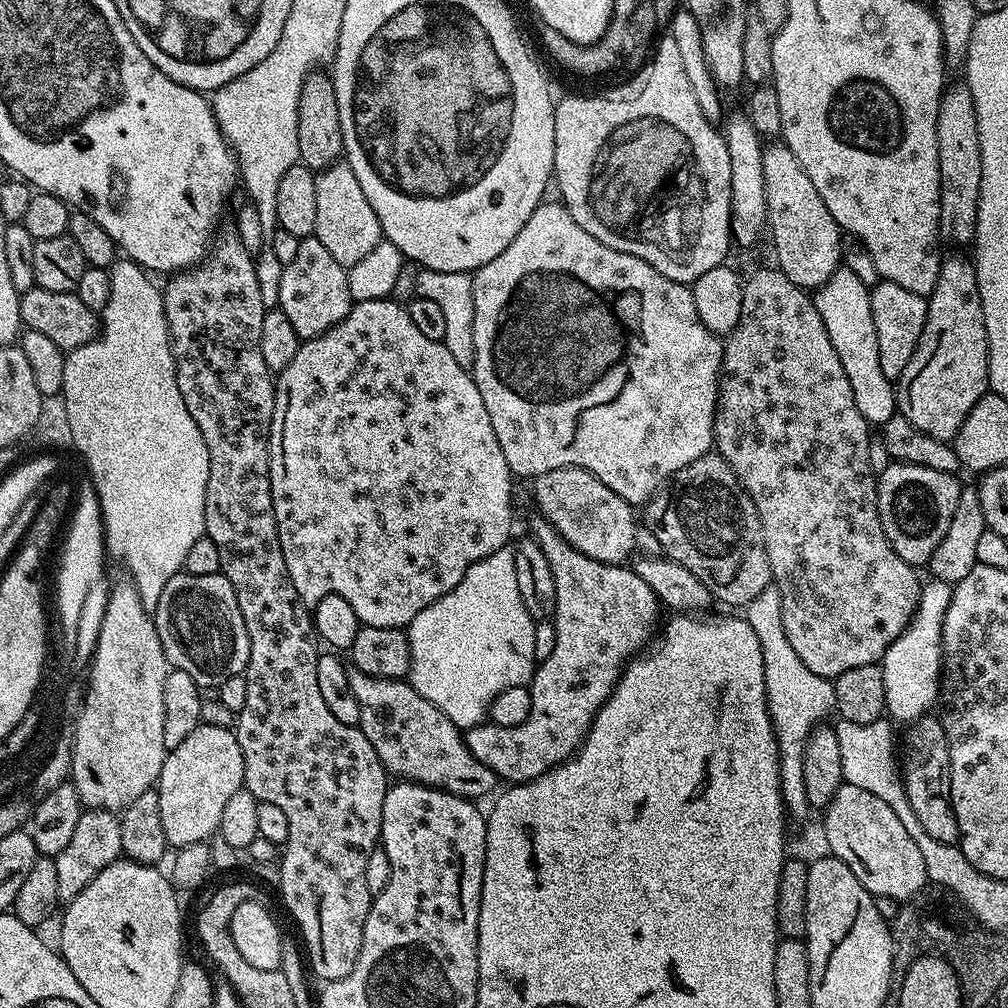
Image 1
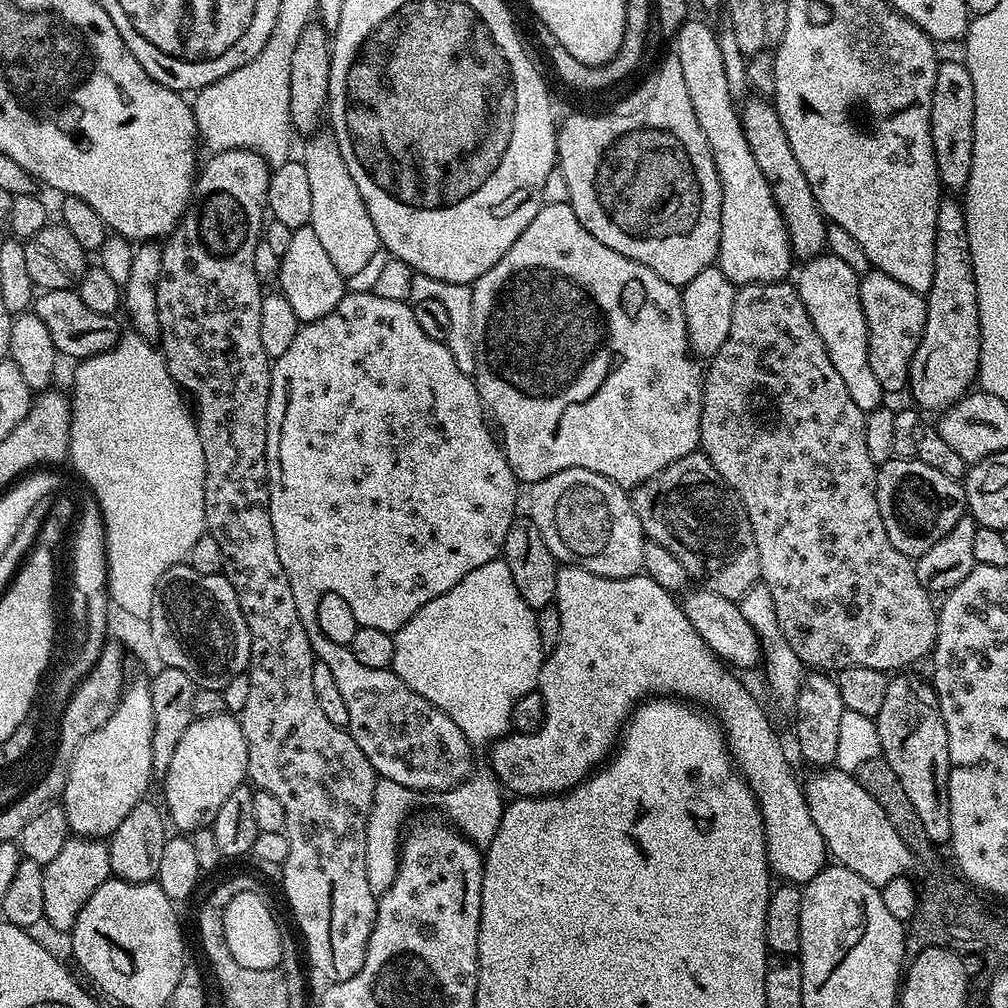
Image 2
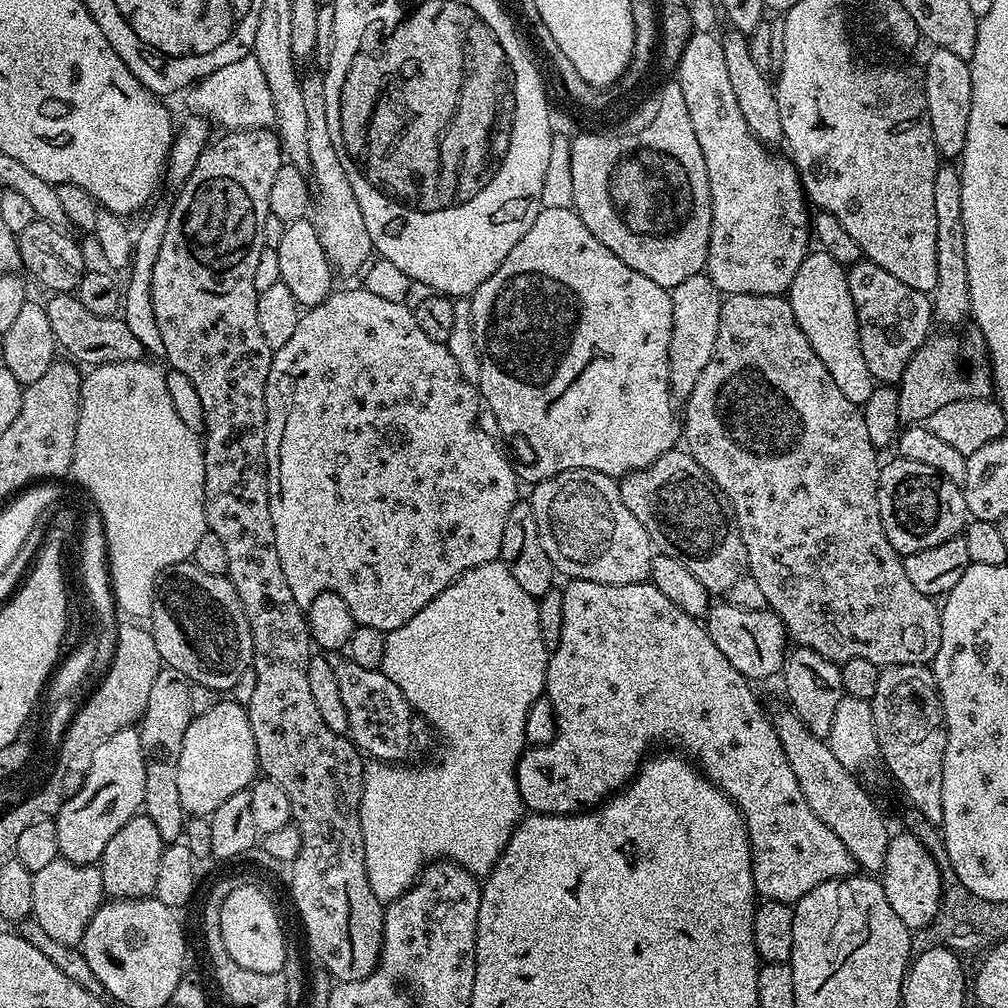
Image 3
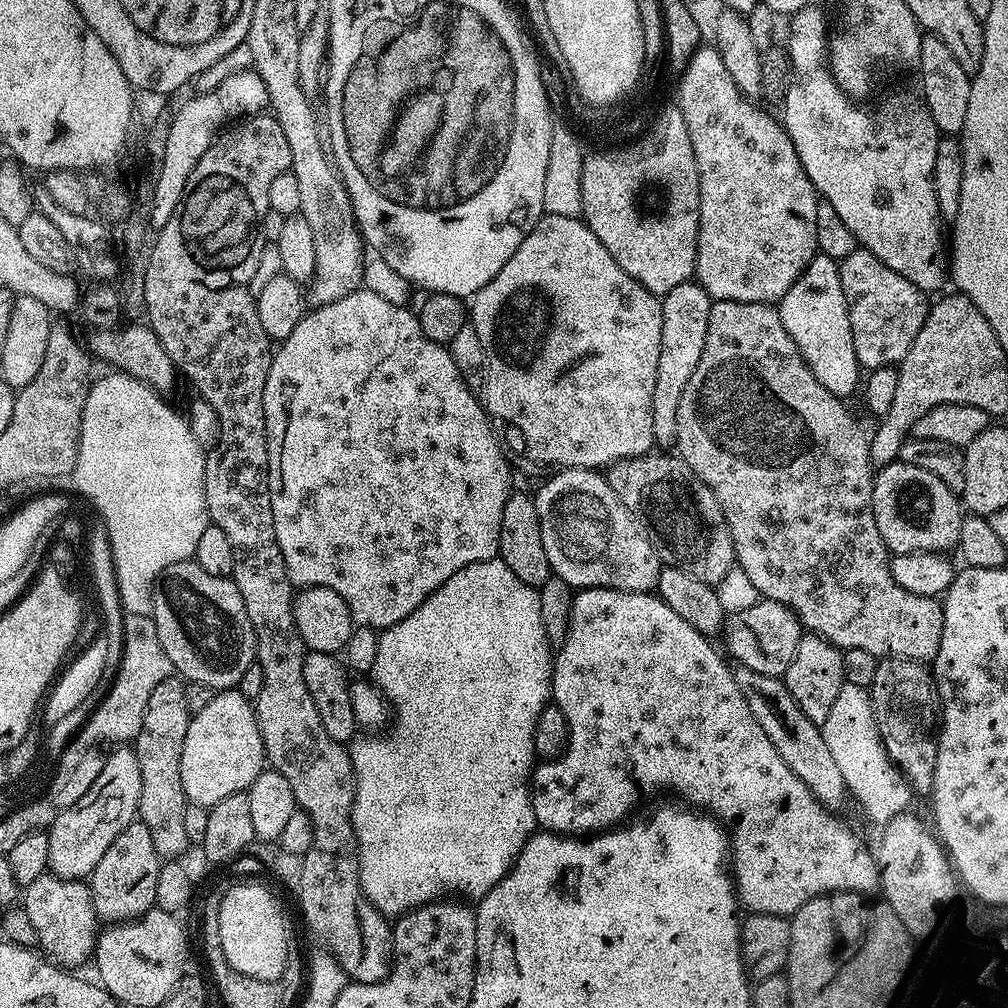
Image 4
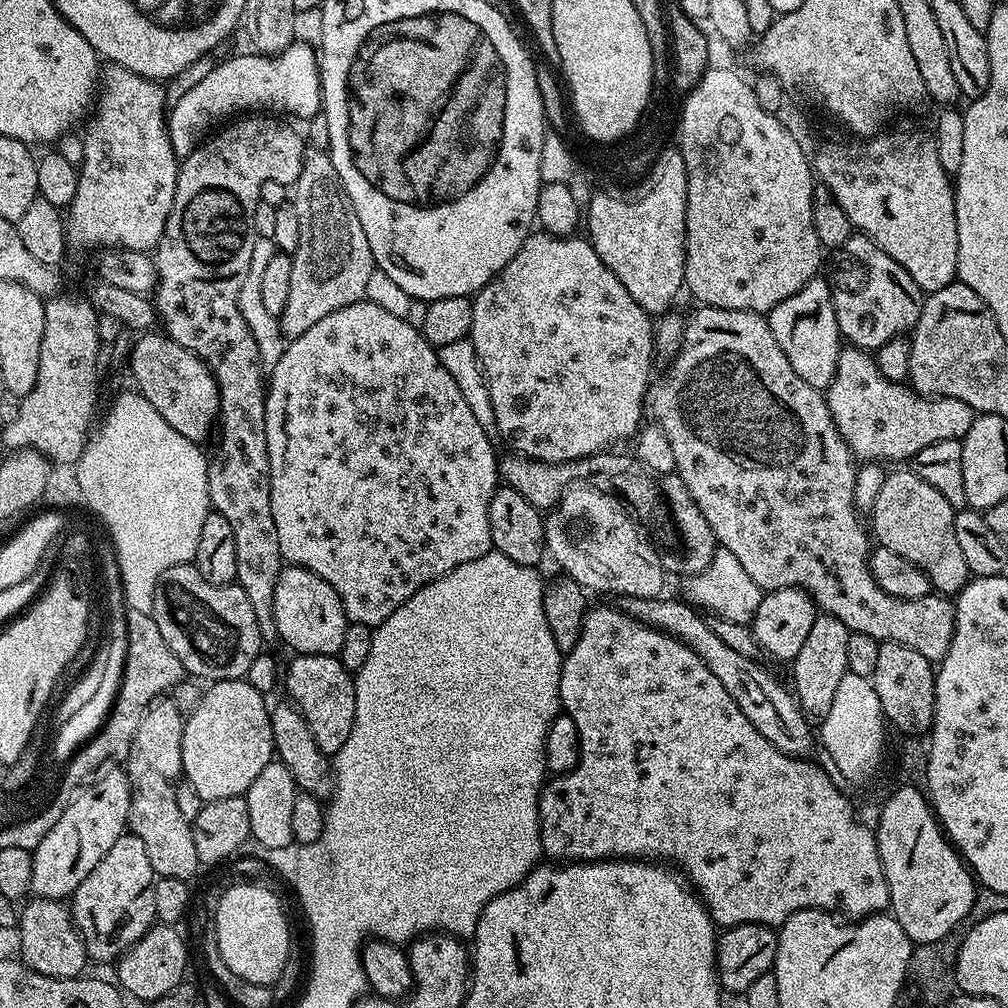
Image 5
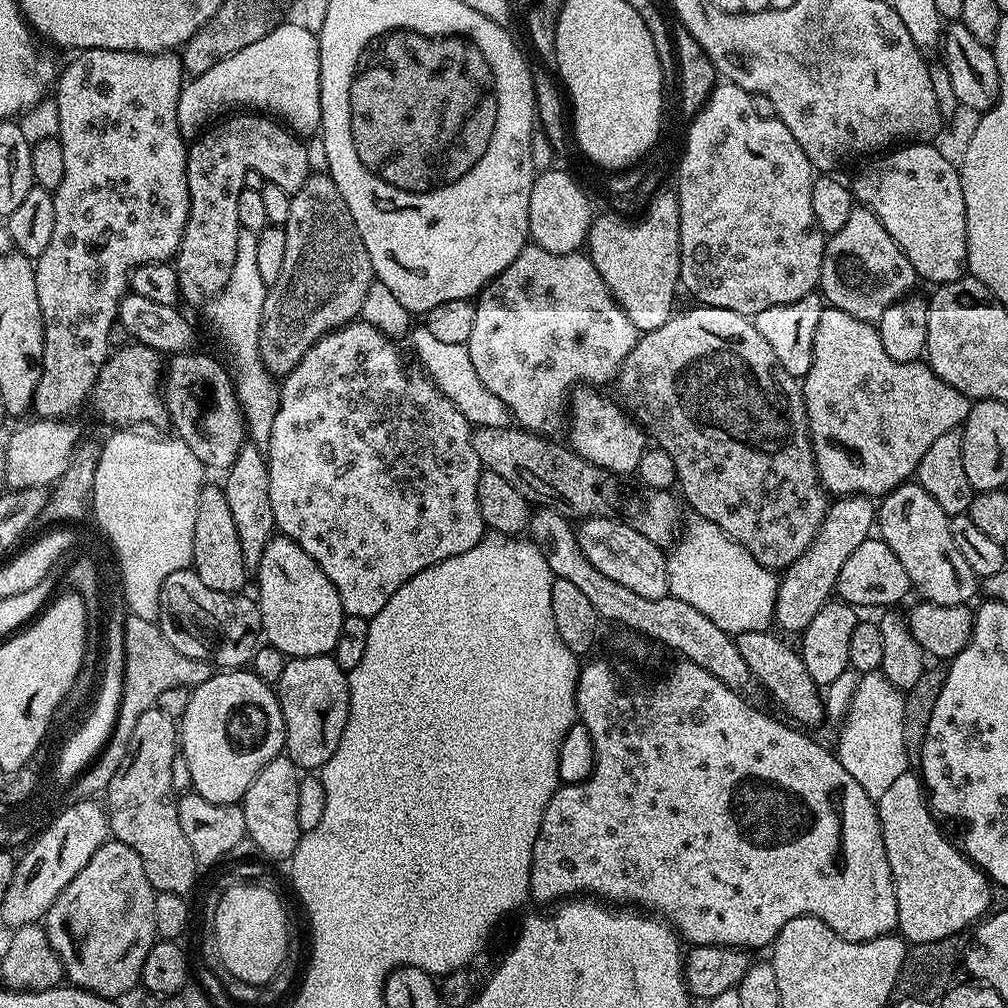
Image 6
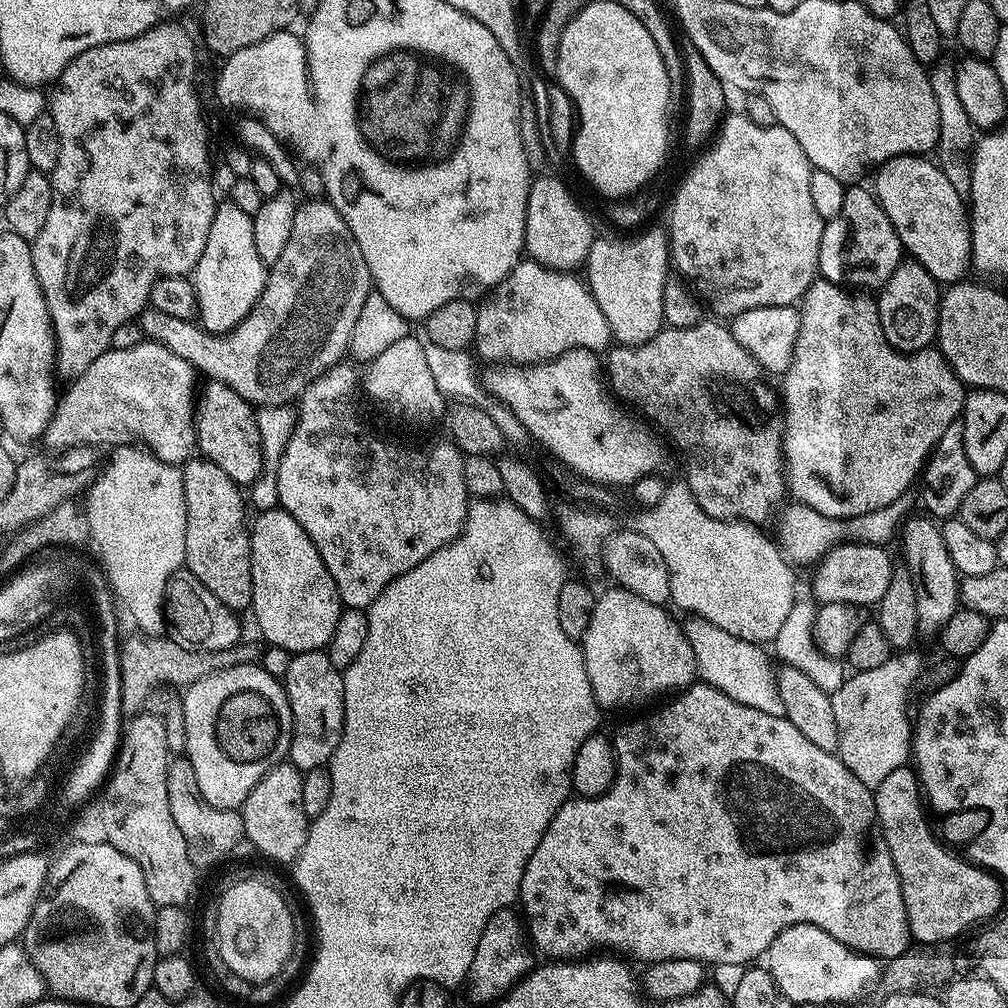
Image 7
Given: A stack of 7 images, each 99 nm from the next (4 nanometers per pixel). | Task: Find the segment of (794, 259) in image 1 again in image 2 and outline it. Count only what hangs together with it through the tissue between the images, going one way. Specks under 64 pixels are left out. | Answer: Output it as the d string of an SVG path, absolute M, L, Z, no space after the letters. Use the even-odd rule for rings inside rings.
M752 94L743 101L739 113L746 142L750 142L750 150L754 154L754 162L758 162L758 168L772 186L774 202L784 219L793 257L800 262L813 260L825 251L828 224L824 213L816 205L810 182L806 182L806 174L802 174L802 166L798 166L798 158L794 158L794 150L790 150L790 138L786 138L786 130L778 118L775 103Z

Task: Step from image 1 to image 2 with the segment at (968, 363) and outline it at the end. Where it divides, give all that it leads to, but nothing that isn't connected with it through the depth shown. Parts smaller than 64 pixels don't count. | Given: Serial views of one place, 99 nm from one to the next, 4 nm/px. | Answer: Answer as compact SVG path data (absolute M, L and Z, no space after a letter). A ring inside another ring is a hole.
M941 199L938 206L938 222L934 230L934 282L926 294L926 326L910 369L911 403L925 414L943 413L954 402L967 396L977 383L980 370L980 315L978 314L978 290L974 282L974 266L970 258L970 234L966 234L964 205L959 199Z

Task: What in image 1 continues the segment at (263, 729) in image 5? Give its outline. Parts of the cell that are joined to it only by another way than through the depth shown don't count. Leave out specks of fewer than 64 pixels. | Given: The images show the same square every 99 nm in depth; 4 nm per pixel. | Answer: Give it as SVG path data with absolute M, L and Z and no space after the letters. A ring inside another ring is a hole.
M202 724L183 740L177 748L165 755L164 765L160 771L158 791L160 809L162 810L162 830L173 849L185 848L191 844L202 844L211 841L217 835L222 822L222 809L238 789L244 787L244 759L242 750L236 741L232 728Z

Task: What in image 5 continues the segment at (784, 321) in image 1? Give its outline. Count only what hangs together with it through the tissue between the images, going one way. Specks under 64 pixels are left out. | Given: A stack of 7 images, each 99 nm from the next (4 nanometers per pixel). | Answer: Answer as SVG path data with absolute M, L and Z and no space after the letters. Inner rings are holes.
M700 306L697 309L692 320L690 316L685 323L684 345L676 351L676 355L667 365L668 373L660 377L657 375L649 383L648 393L644 395L644 410L649 417L652 415L651 419L666 434L666 439L674 450L675 473L682 478L682 482L686 482L686 490L690 490L690 498L698 502L698 510L702 510L702 518L706 518L710 530L715 534L717 545L723 551L734 554L734 558L738 558L738 563L746 569L746 574L750 574L750 578L754 578L756 585L764 592L773 592L779 588L802 588L811 596L821 613L838 618L838 622L845 624L849 632L870 634L870 638L881 642L889 640L898 642L902 646L910 646L910 650L918 650L922 658L933 662L943 660L954 638L955 603L944 594L929 594L913 600L899 600L886 594L878 586L878 582L874 582L868 569L870 536L866 531L865 521L864 524L860 521L861 513L854 503L854 478L858 464L852 451L848 449L848 443L844 441L842 434L838 434L834 426L834 418L828 409L825 393L819 388L810 386L810 382L802 382L802 378L794 374L794 366L790 366L790 358L782 354L782 346L778 346L778 341L774 339L767 319L761 313L707 306Z

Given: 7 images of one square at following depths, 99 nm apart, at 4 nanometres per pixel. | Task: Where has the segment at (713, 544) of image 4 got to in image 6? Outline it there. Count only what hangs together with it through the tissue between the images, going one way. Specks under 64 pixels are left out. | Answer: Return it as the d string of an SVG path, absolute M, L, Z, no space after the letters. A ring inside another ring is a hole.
M480 426L473 431L472 441L481 465L510 482L529 505L549 508L569 518L618 518L665 550L671 549L678 539L682 528L682 504L669 490L654 490L635 483L620 485L619 475L607 472L602 466L594 466L571 447L555 444L555 439L525 432L519 426Z

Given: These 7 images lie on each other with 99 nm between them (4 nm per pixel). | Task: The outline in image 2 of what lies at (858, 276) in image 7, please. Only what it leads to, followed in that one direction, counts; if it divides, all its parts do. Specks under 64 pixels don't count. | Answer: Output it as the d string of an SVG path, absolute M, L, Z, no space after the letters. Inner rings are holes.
M869 270L860 276L862 314L866 314L868 327L868 361L878 386L885 394L900 392L909 387L912 359L920 345L926 326L927 299L921 293L902 286L890 274Z

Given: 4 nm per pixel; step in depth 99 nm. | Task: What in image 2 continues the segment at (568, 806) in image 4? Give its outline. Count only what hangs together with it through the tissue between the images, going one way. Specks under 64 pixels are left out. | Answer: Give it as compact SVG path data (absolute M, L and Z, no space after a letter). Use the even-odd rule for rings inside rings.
M566 564L558 567L554 605L558 610L558 614L561 616L561 634L552 652L547 653L544 657L544 665L540 668L540 683L538 685L538 691L542 694L542 702L544 703L544 720L534 732L509 734L495 741L490 748L490 751L492 751L493 768L491 768L491 771L494 773L497 781L502 782L505 789L516 788L515 795L517 797L555 796L559 793L568 791L569 788L575 788L576 785L581 784L583 780L593 775L596 769L601 767L601 765L609 759L610 753L613 751L614 745L617 743L624 725L627 724L629 716L631 716L634 711L634 706L639 705L645 698L652 698L657 694L667 694L669 697L679 698L681 701L691 702L696 706L707 706L709 709L716 708L714 716L724 733L728 751L740 775L744 777L744 781L750 786L750 790L754 794L754 798L760 807L762 822L764 823L764 841L766 842L768 867L771 875L773 877L780 876L776 878L797 886L808 884L821 870L823 870L823 868L825 868L830 853L822 838L822 834L818 830L818 826L814 826L814 818L810 818L810 810L808 809L808 803L804 797L804 789L801 781L796 781L796 776L792 773L792 764L788 761L788 756L784 753L784 748L780 745L780 740L776 737L776 732L772 729L772 724L768 721L768 716L764 713L763 706L752 697L751 690L736 677L739 675L737 675L731 667L726 666L725 661L717 657L708 643L698 634L698 630L694 630L694 626L690 626L690 618L686 618L683 607L678 603L678 600L675 600L676 598L677 597L673 595L673 593L663 589L658 582L652 580L651 577L645 574L627 576L626 578L618 578L615 580L614 578L606 578L598 574L590 574L586 570L582 570L573 564Z

